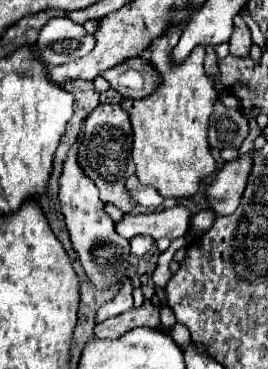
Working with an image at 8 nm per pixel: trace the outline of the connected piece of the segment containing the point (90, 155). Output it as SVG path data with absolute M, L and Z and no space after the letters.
M100 104L84 120L84 140L78 152L78 164L82 166L84 174L98 186L102 202L116 204L122 212L130 212L134 208L134 202L124 190L126 178L134 174L134 162L130 158L132 136L130 116L126 110L122 110L122 104Z

